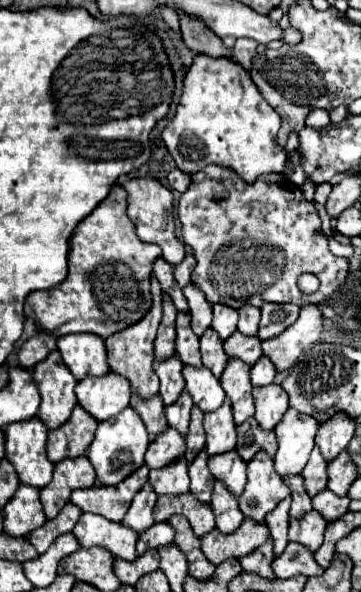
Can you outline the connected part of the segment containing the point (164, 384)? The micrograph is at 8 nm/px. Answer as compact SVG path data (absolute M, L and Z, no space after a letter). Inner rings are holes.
M173 354L171 358L165 358L165 360L155 360L153 362L153 370L155 374L159 376L161 380L161 398L165 404L173 404L181 390L185 388L185 380L181 376L181 370L183 370L183 362L177 354Z

